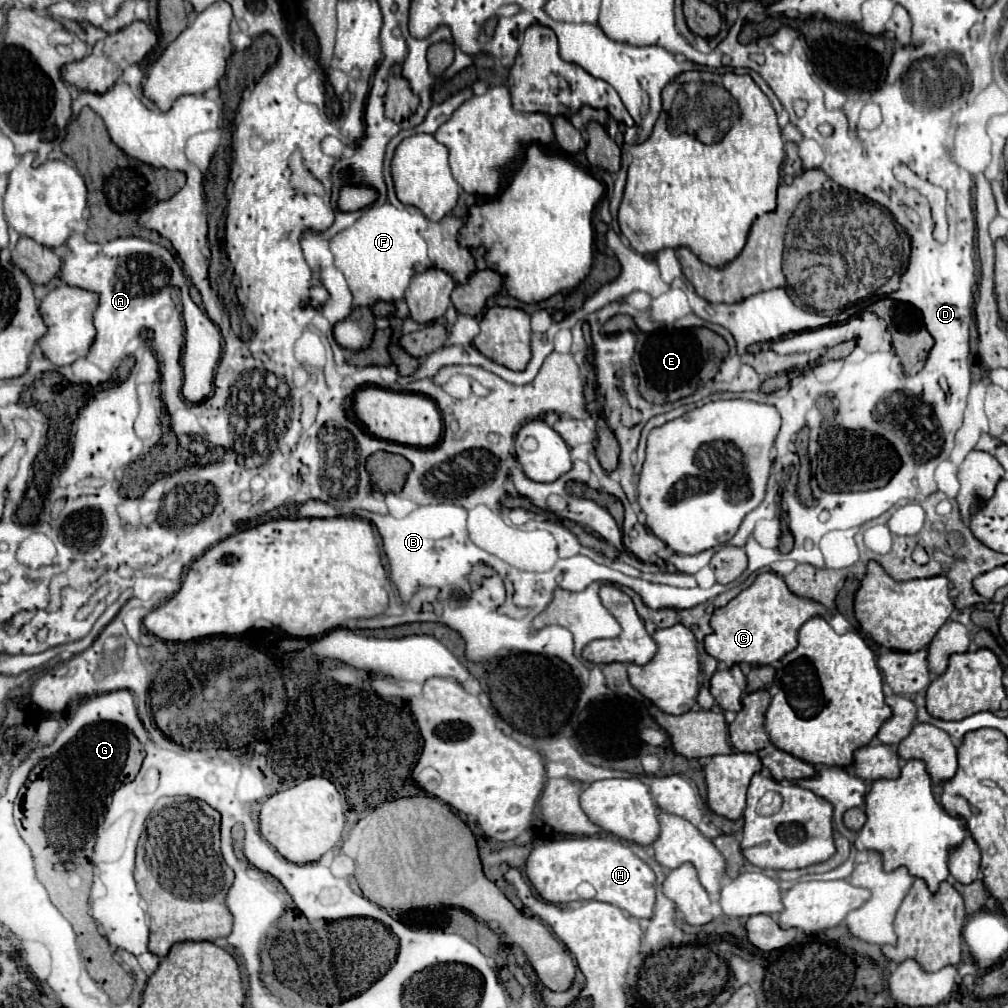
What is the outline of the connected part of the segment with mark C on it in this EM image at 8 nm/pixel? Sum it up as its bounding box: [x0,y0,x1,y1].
[705,573,833,667]

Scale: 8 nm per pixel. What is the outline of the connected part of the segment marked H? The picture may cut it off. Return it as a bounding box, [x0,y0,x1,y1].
[525,837,655,919]

